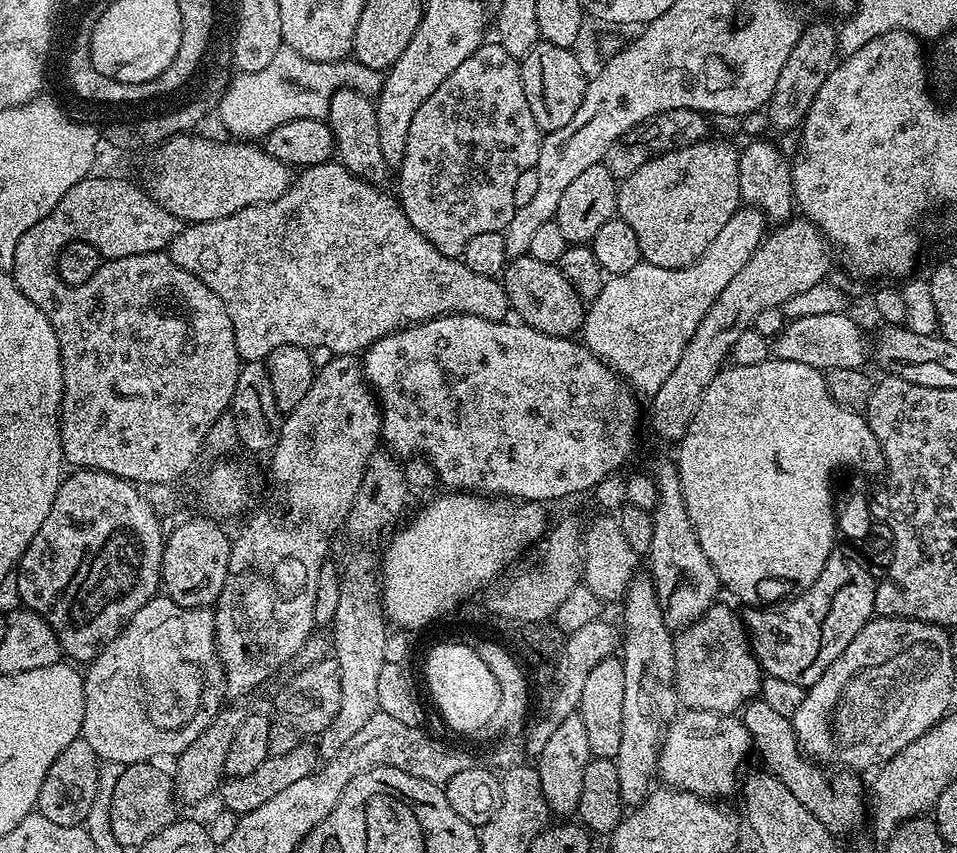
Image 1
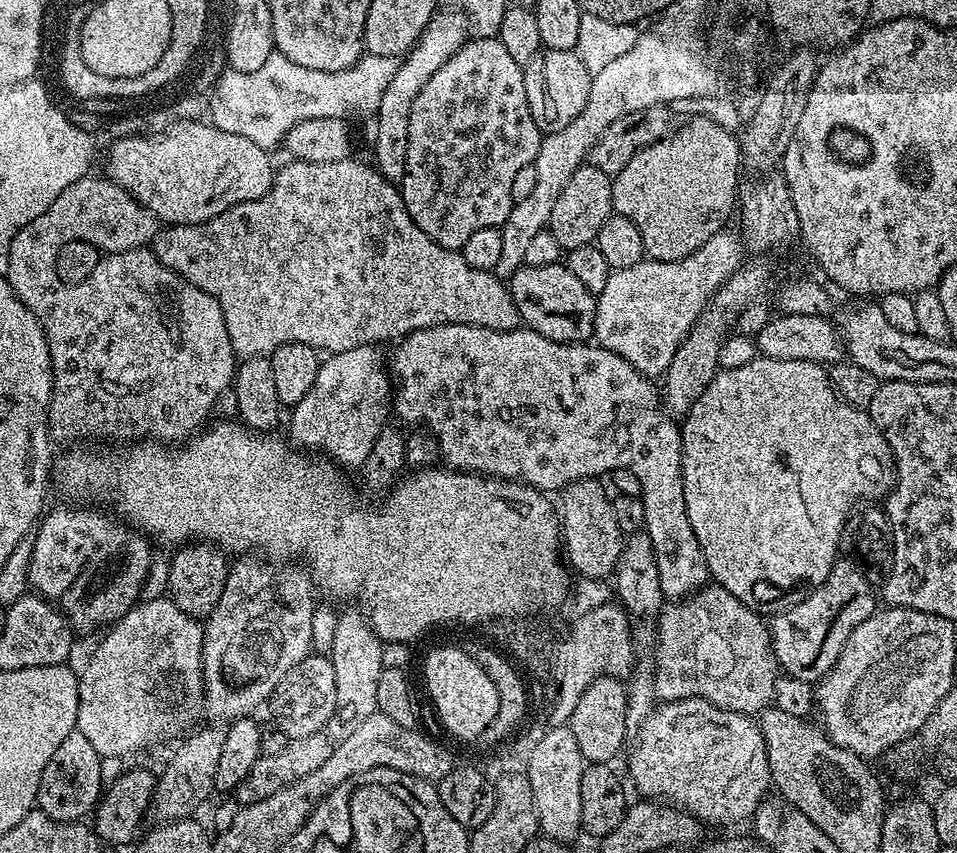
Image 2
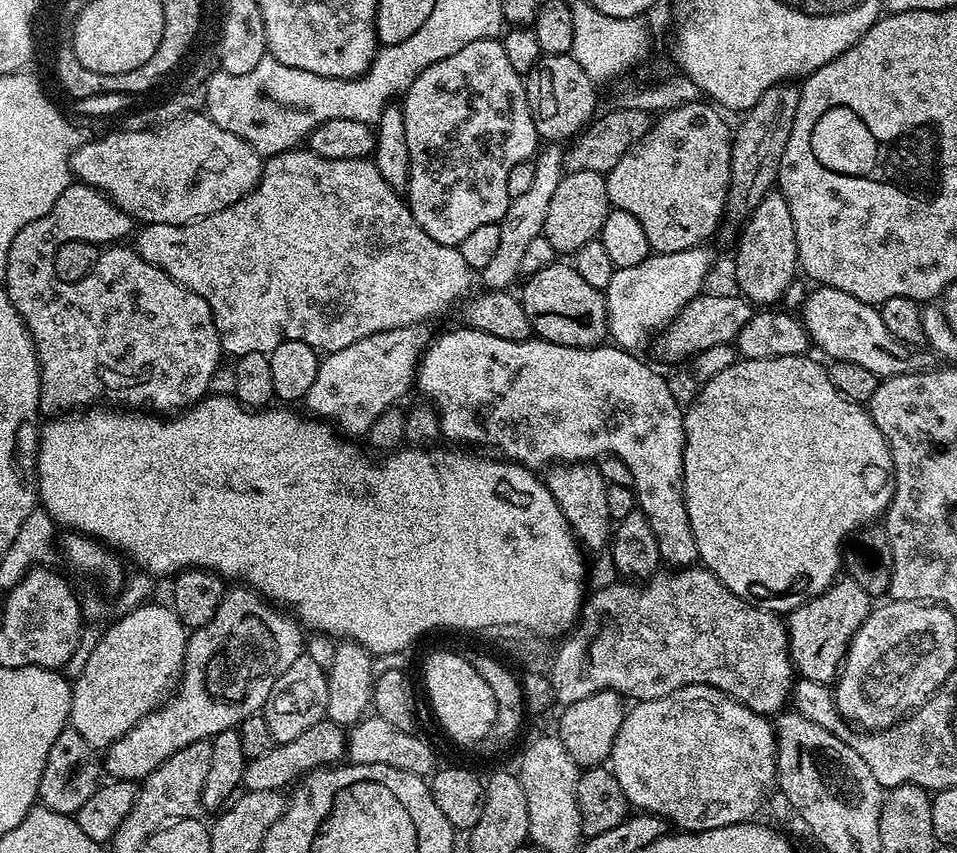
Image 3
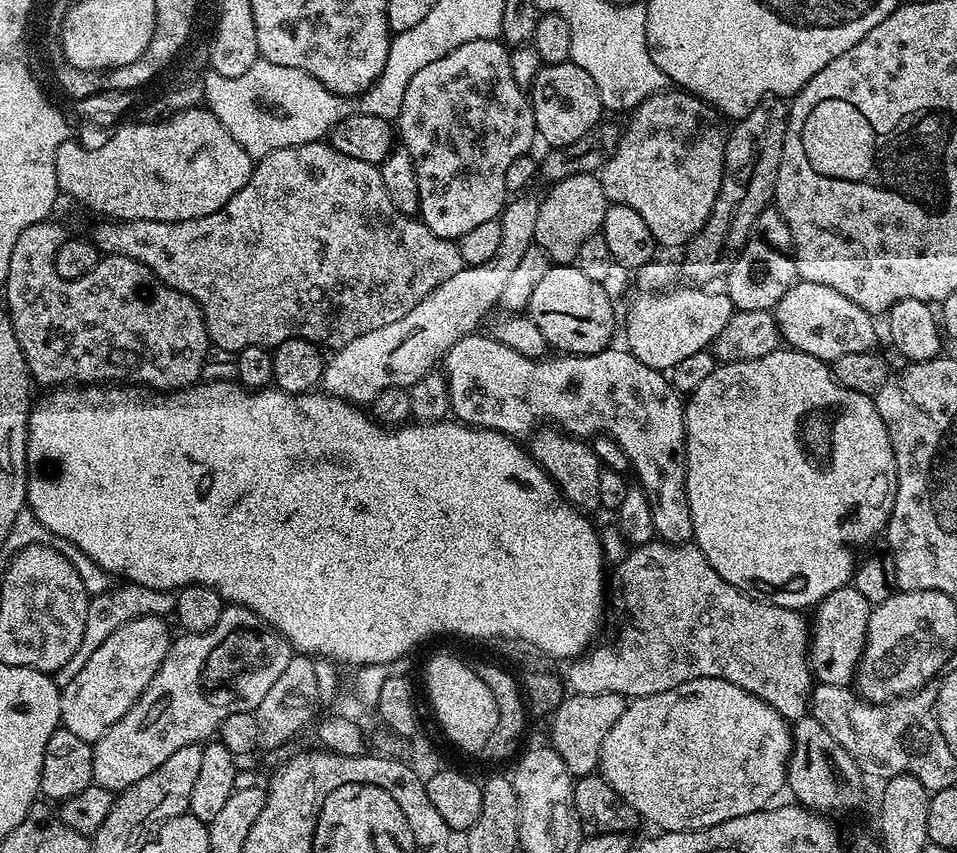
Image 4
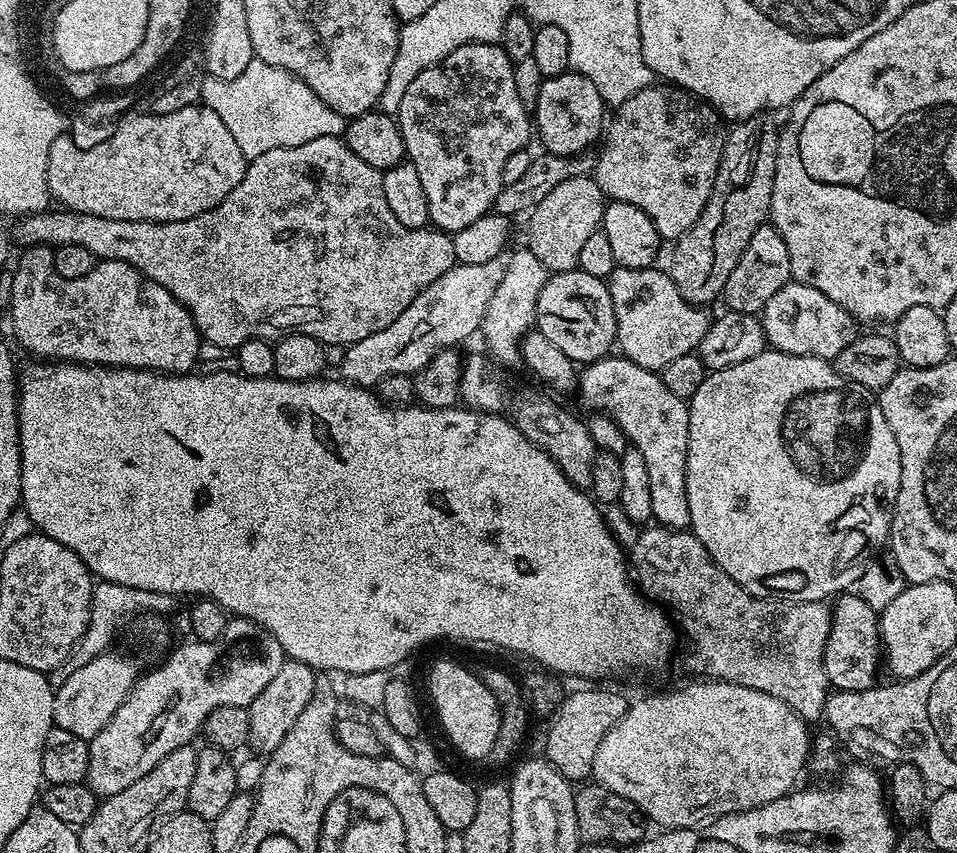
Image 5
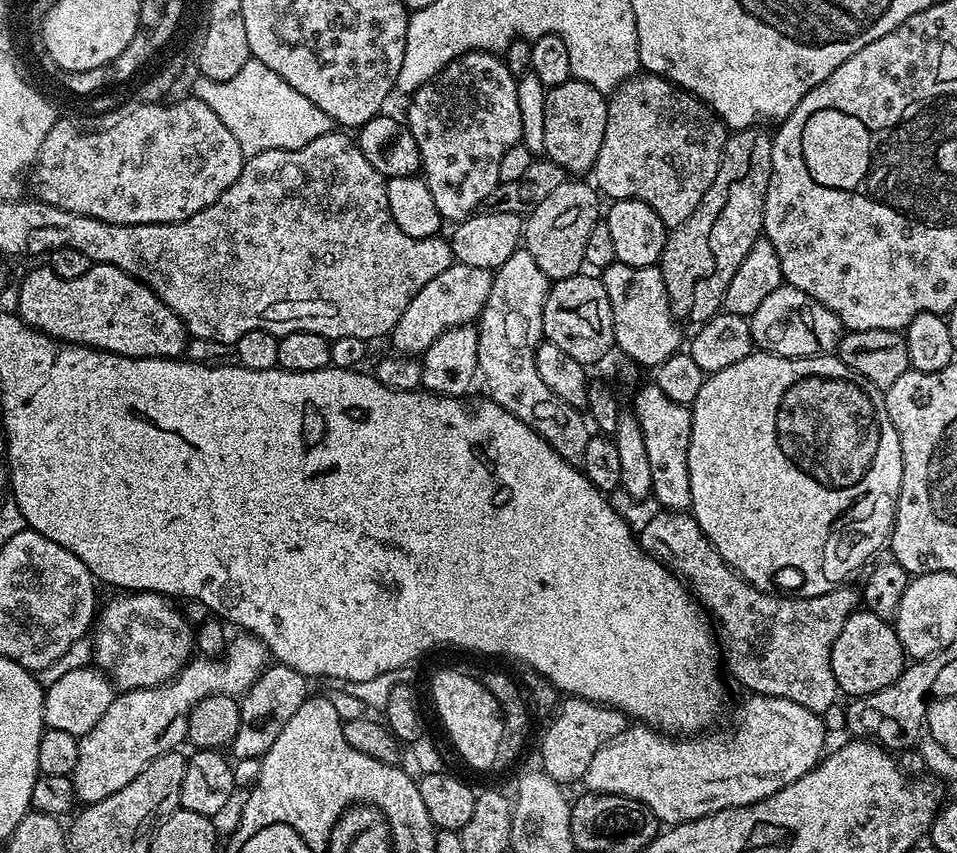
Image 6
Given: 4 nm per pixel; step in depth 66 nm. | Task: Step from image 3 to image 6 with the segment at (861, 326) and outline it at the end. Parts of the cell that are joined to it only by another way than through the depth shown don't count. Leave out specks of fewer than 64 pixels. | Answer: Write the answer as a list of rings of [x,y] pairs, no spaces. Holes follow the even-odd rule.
[[[781,286],[765,298],[750,318],[752,343],[759,351],[772,356],[818,356],[837,351],[842,325],[822,302],[797,288]]]

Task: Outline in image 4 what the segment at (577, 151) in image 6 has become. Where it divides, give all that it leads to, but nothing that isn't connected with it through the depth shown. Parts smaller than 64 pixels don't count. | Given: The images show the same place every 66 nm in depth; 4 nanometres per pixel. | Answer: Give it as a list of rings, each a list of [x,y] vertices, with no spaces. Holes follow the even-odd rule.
[[[571,62],[541,66],[530,89],[532,113],[536,123],[536,134],[548,143],[549,149],[570,146],[601,123],[600,91],[594,86],[594,78],[582,70],[582,66]]]

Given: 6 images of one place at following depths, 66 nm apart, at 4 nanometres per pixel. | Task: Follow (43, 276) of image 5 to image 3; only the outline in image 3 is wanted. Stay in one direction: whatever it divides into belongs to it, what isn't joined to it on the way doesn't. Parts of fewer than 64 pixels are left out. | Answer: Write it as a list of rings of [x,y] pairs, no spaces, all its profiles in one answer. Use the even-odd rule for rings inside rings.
[[[73,182],[59,195],[51,211],[22,226],[11,242],[4,287],[36,347],[40,363],[40,410],[48,418],[101,402],[108,406],[147,410],[152,414],[176,414],[209,395],[211,379],[222,364],[220,335],[214,326],[214,314],[210,306],[206,306],[206,298],[174,282],[174,278],[156,264],[146,262],[136,253],[135,247],[105,247],[94,270],[90,270],[82,282],[62,282],[54,273],[53,258],[60,245],[80,239],[105,246],[133,233],[134,221],[128,215],[125,218],[96,218],[96,224],[84,224],[80,204],[104,208],[108,202],[108,197],[96,188]]]

